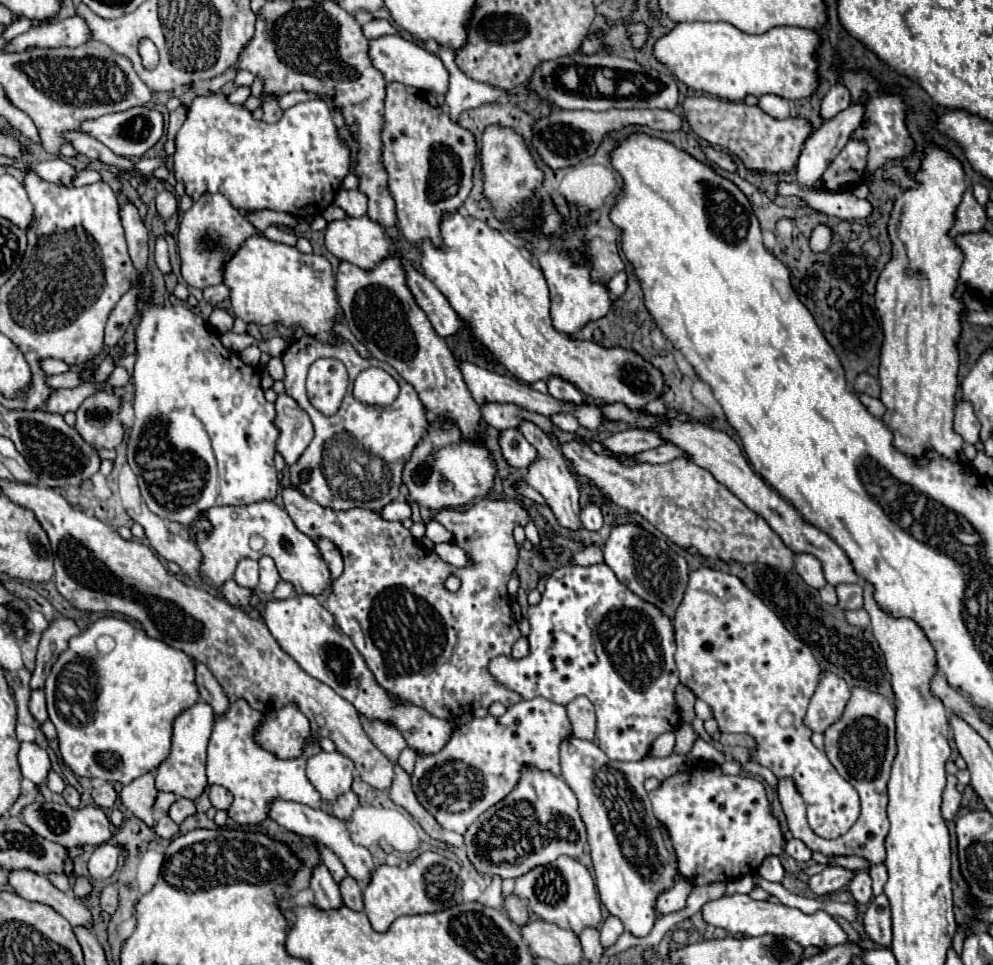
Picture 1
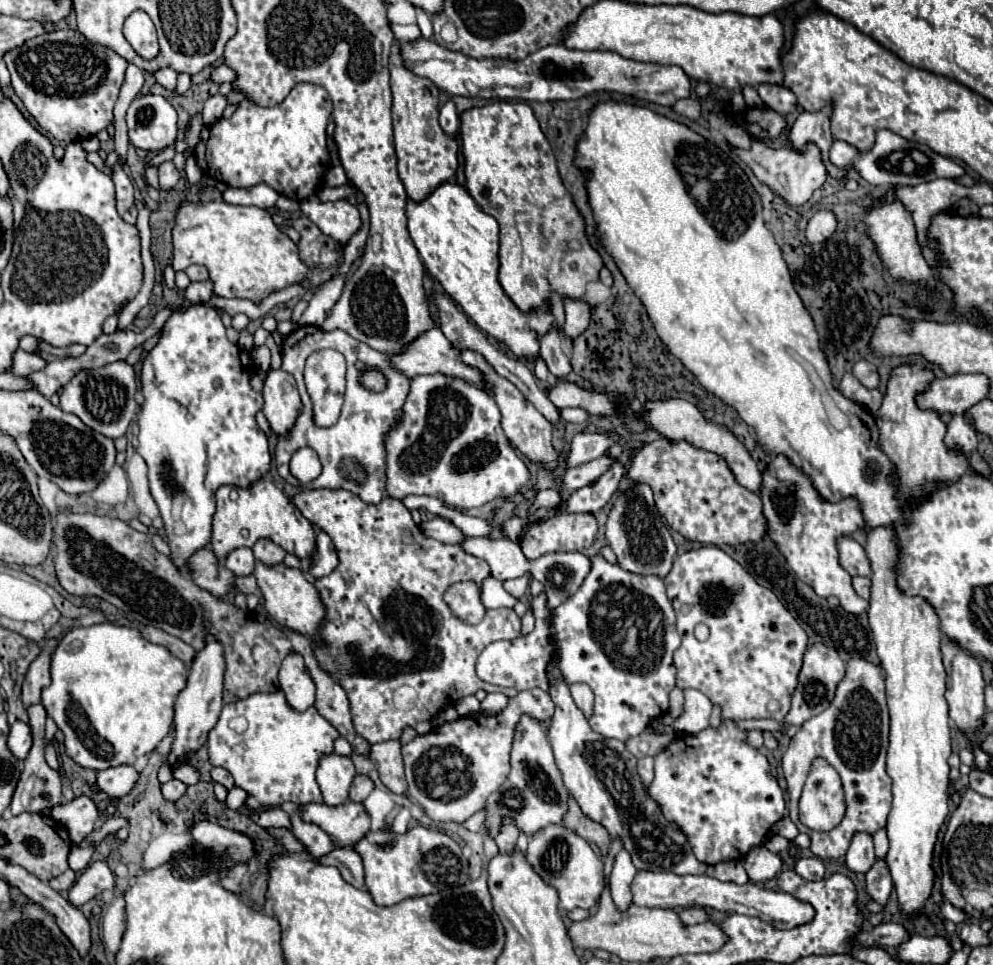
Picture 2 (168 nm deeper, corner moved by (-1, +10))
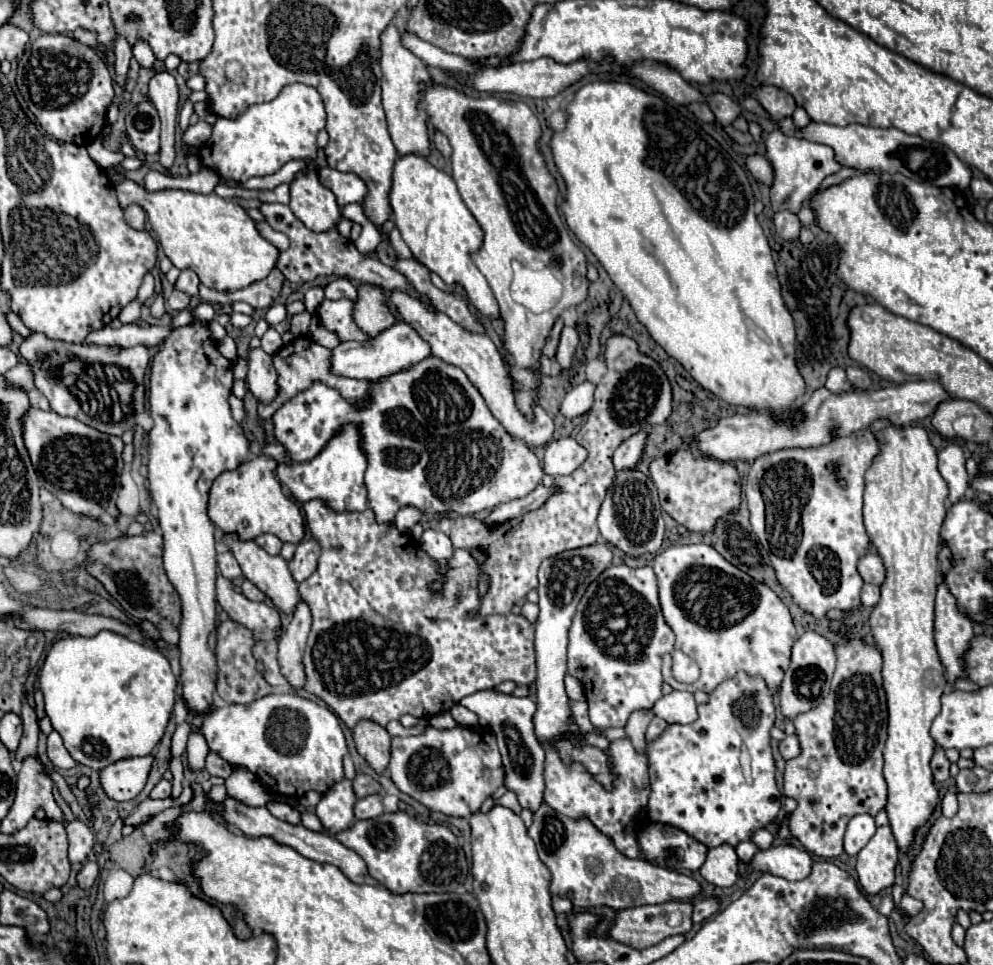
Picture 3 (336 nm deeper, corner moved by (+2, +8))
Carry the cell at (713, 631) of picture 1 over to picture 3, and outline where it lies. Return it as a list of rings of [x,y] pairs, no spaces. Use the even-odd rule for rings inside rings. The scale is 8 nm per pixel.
[[[706,543],[698,545],[672,545],[660,551],[654,557],[654,575],[658,579],[658,593],[660,593],[660,607],[664,613],[666,623],[676,635],[674,647],[684,651],[688,657],[692,657],[698,667],[700,667],[700,679],[686,685],[678,683],[672,677],[672,655],[664,655],[664,665],[662,665],[662,677],[672,689],[684,689],[684,691],[698,691],[702,689],[704,693],[710,693],[722,679],[730,679],[736,675],[738,669],[744,669],[746,673],[752,675],[762,675],[766,683],[770,683],[770,689],[778,693],[778,685],[782,683],[784,669],[790,665],[790,647],[794,645],[796,639],[796,629],[790,617],[788,607],[780,601],[780,597],[764,583],[758,583],[732,563],[728,563],[714,547]]]

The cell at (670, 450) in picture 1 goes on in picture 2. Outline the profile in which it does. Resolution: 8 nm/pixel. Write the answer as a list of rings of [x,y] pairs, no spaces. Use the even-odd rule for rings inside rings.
[[[601,455],[599,459],[593,459],[593,461],[589,461],[589,463],[583,463],[583,465],[579,465],[579,467],[569,469],[569,471],[565,473],[565,477],[563,477],[561,497],[567,499],[575,489],[593,483],[593,481],[599,479],[613,463],[615,463],[615,459],[613,459],[611,455]]]

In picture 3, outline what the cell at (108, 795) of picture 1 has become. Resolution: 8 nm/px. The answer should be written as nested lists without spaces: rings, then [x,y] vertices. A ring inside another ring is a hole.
[[[130,757],[120,759],[118,763],[112,763],[110,767],[100,771],[102,787],[108,797],[116,801],[128,801],[134,799],[146,785],[150,767],[154,757]]]

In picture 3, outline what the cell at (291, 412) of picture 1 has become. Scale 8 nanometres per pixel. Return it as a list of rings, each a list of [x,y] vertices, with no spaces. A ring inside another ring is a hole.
[[[248,347],[248,385],[250,391],[256,395],[258,401],[268,403],[274,399],[278,385],[276,385],[276,371],[272,365],[272,357],[266,355],[260,347]]]

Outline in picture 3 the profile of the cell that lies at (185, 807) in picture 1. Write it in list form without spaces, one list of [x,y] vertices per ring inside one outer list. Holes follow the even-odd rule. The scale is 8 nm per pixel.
[[[162,779],[162,781],[150,791],[150,799],[166,799],[166,797],[170,797],[170,793],[172,793],[172,783],[166,781],[166,779]]]

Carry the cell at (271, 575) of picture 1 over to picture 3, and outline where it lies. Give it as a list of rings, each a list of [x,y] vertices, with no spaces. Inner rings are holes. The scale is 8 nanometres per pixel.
[[[266,533],[266,535],[258,535],[256,537],[256,543],[270,555],[280,555],[280,547],[282,547],[282,541],[272,535],[272,533]]]

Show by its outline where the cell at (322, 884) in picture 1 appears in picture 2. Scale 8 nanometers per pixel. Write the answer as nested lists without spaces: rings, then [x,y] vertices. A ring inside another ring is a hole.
[[[297,813],[291,815],[291,823],[293,823],[293,835],[303,843],[305,851],[309,853],[309,857],[313,857],[315,863],[333,851],[333,841],[317,825],[301,821]]]

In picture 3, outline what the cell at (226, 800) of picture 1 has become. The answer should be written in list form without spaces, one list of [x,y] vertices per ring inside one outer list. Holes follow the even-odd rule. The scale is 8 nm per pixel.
[[[210,751],[208,757],[206,757],[206,771],[208,771],[210,775],[218,775],[218,777],[224,777],[224,779],[226,779],[226,777],[232,773],[232,767],[230,767],[230,763],[226,763],[218,753]]]

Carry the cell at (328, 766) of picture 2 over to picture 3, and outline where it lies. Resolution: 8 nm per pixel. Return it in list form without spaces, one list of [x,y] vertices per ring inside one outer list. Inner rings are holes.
[[[344,779],[342,783],[336,783],[326,791],[326,795],[316,805],[316,815],[322,821],[322,827],[330,835],[338,835],[346,829],[350,829],[356,821],[354,817],[354,805],[358,797],[352,791],[352,781]]]

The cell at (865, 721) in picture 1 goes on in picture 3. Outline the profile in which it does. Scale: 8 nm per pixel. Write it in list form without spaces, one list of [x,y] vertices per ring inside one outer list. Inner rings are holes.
[[[850,639],[836,647],[836,671],[830,693],[814,709],[794,717],[802,745],[798,759],[786,761],[784,795],[798,801],[790,817],[790,833],[806,851],[830,859],[842,853],[846,823],[860,813],[876,815],[886,805],[882,749],[886,743],[888,711],[882,687],[882,653],[876,645]]]

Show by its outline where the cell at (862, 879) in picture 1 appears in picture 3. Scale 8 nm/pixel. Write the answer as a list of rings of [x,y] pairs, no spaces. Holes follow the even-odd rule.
[[[856,815],[850,819],[846,833],[844,833],[844,851],[848,855],[856,855],[874,835],[876,825],[872,815]]]

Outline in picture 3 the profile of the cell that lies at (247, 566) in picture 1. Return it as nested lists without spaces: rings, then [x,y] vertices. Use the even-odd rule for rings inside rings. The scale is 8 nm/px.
[[[230,551],[218,555],[216,561],[218,561],[218,571],[220,571],[222,577],[234,581],[234,579],[238,579],[242,575],[242,569],[238,567],[238,561],[234,559],[234,555],[230,555]]]

